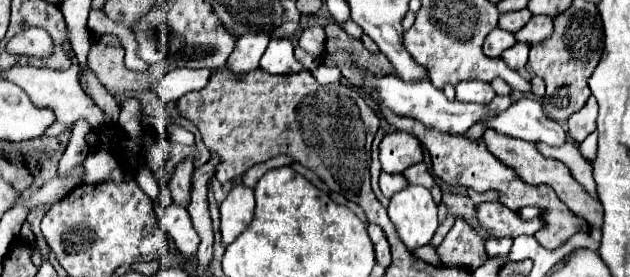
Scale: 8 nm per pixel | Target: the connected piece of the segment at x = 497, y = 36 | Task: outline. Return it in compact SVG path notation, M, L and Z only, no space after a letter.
M494 28L488 36L486 36L486 42L484 42L484 54L488 54L490 58L498 58L506 48L512 48L516 44L516 38L514 34L506 32L506 30L500 30L500 28Z

